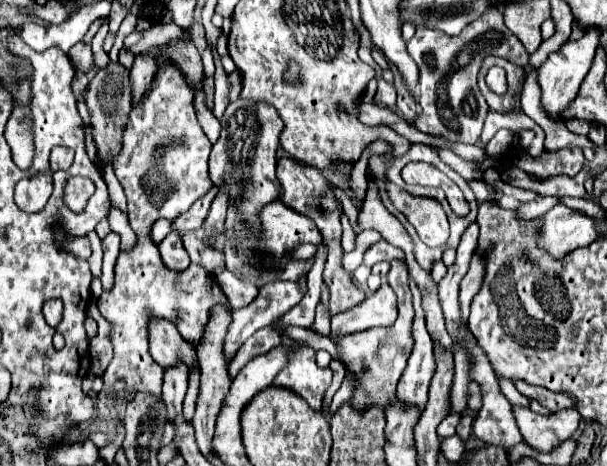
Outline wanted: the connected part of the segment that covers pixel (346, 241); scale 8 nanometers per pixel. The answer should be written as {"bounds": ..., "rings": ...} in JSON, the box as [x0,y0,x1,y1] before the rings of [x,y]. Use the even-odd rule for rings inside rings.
{"bounds":[341,212,355,251],"rings":[[[344,212],[341,216],[341,224],[343,228],[343,234],[341,237],[343,251],[353,251],[353,249],[355,249],[355,235],[353,235],[353,229],[349,223],[348,217]]]}

